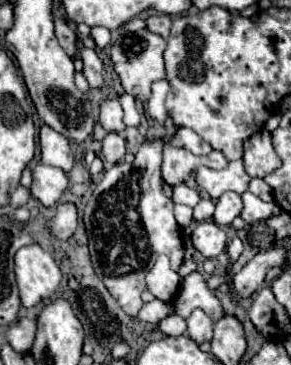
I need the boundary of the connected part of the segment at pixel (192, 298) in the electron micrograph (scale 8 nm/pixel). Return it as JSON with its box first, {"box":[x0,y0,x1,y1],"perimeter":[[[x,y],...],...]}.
{"box":[174,271,224,321],"perimeter":[[[198,271],[184,277],[182,289],[180,289],[178,297],[174,299],[174,309],[180,317],[188,317],[194,309],[202,309],[214,321],[218,321],[224,315],[220,301],[206,287],[206,281]]]}

